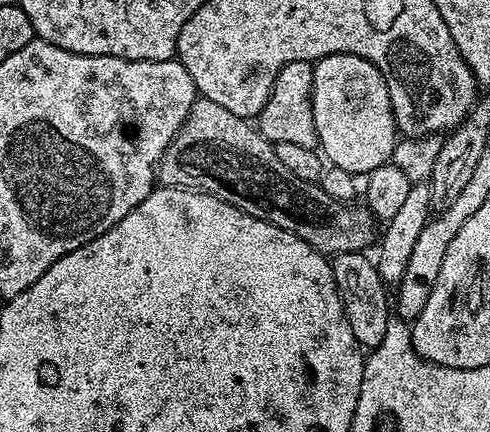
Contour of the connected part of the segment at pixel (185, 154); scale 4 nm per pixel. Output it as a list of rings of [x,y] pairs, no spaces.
[[[195,99],[181,130],[161,154],[157,180],[165,188],[193,188],[197,192],[216,196],[218,200],[229,202],[229,206],[237,206],[237,210],[253,218],[268,220],[273,226],[281,226],[281,230],[301,238],[328,258],[346,252],[363,252],[377,240],[377,221],[370,208],[358,208],[358,203],[334,200],[329,194],[325,194],[318,183],[310,184],[294,176],[282,164],[281,158],[277,158],[275,145],[259,133],[258,127],[250,119],[229,114],[229,110],[225,110],[225,106],[217,106],[217,102]]]

